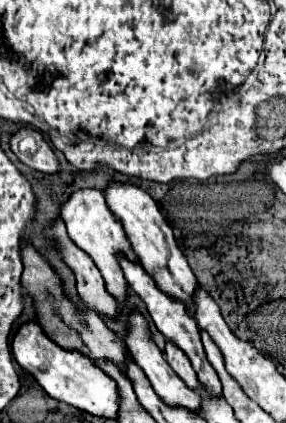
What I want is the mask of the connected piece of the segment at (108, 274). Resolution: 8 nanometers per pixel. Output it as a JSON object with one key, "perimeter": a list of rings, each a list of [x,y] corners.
{"perimeter":[[[78,189],[78,191],[70,193],[68,199],[60,205],[60,215],[62,215],[64,223],[66,223],[70,239],[80,249],[90,253],[90,257],[94,259],[94,263],[98,265],[98,269],[100,269],[100,273],[102,273],[102,277],[106,281],[106,289],[116,297],[118,305],[124,307],[126,279],[122,275],[122,269],[118,265],[118,261],[116,261],[116,253],[124,251],[126,255],[130,255],[132,261],[138,261],[138,257],[134,257],[134,253],[130,249],[130,243],[126,241],[126,235],[122,233],[122,225],[118,225],[118,219],[110,213],[102,191],[98,191],[98,189]]]}

